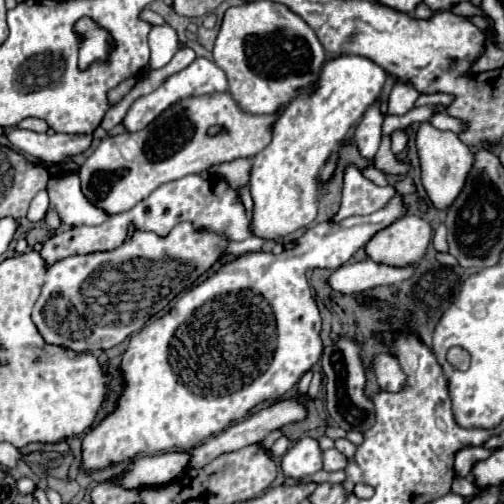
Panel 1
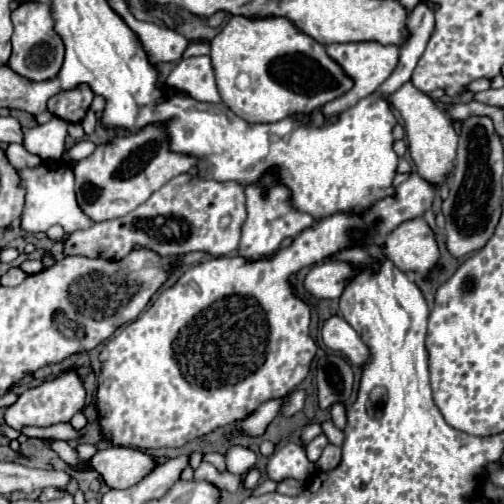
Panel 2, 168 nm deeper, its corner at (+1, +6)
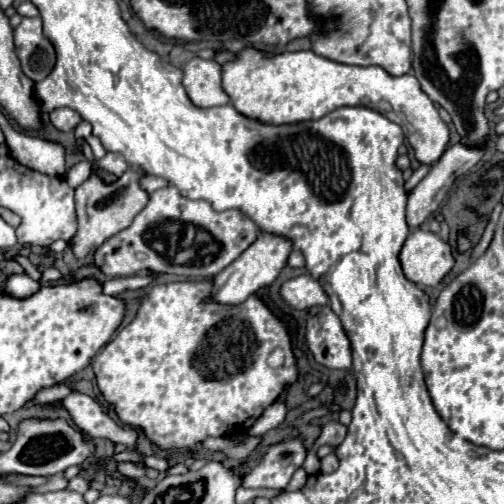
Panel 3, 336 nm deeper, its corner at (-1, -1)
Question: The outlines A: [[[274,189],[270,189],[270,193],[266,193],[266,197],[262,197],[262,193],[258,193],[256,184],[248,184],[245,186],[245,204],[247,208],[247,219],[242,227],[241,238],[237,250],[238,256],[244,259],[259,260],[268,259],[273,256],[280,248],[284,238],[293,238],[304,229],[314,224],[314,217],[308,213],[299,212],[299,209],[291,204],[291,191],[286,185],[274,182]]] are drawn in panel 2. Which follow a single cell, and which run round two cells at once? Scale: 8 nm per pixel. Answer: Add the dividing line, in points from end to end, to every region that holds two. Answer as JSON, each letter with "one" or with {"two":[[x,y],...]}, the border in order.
{"A":"one"}

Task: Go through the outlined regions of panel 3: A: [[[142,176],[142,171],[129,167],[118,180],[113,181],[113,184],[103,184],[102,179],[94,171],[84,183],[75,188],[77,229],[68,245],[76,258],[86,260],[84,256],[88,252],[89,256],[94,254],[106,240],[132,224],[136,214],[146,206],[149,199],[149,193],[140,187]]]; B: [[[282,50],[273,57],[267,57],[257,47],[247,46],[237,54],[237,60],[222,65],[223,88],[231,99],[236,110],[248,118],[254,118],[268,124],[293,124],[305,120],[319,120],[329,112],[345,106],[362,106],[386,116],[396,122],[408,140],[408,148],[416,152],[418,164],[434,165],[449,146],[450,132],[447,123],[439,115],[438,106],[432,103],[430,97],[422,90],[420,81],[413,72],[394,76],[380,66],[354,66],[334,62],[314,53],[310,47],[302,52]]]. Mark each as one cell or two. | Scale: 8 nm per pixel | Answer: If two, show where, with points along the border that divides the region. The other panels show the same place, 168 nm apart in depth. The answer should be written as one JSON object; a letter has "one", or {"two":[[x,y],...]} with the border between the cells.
{"A":"one","B":"one"}

